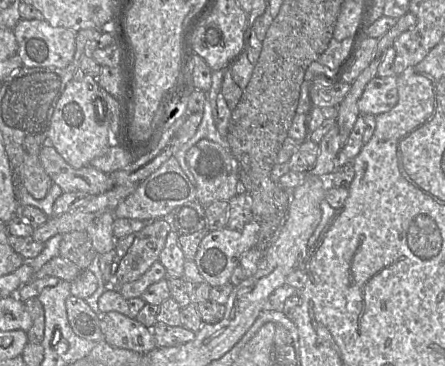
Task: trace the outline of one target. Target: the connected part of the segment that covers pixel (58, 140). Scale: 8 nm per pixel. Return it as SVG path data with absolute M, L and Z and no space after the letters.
M84 77L81 81L72 79L58 99L51 116L47 142L75 169L89 165L93 159L105 154L109 148L105 111L101 106L101 99L97 97L99 89L97 80L92 77Z

